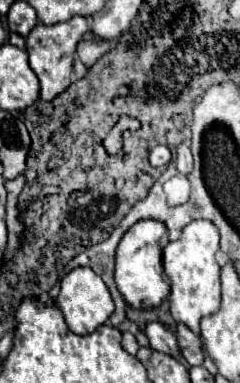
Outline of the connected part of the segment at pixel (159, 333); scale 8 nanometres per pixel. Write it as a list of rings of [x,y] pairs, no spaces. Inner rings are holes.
[[[157,321],[147,323],[147,327],[145,327],[145,335],[147,335],[149,343],[151,343],[151,349],[161,351],[161,353],[169,353],[169,355],[177,357],[177,353],[179,353],[179,345],[177,345],[175,333],[167,331],[161,323],[157,323]]]

